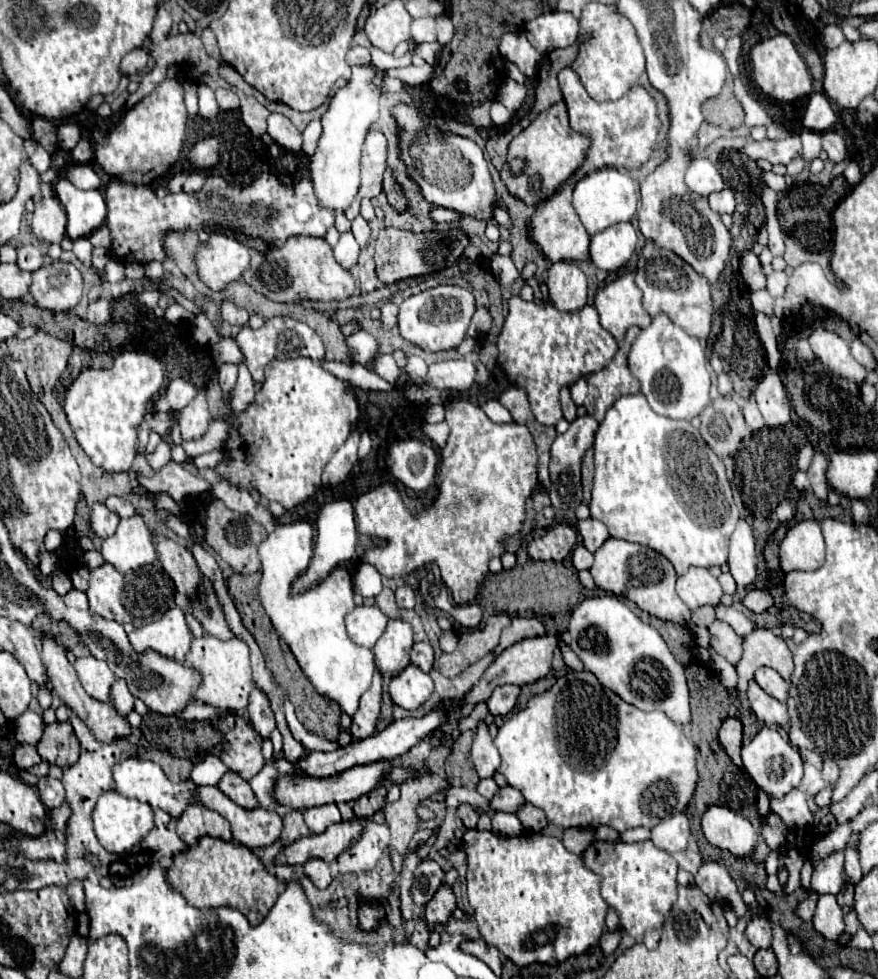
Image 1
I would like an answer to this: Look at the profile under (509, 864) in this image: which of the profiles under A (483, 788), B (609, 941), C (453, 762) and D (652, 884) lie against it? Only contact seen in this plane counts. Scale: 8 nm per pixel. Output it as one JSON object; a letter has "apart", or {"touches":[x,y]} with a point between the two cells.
{"A":"apart","B":{"touches":[600,936]},"C":"apart","D":{"touches":[599,878]}}

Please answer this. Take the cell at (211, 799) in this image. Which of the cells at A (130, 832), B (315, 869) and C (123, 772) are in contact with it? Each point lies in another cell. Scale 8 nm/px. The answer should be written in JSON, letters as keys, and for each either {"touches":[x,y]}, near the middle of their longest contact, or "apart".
{"A":"apart","B":"apart","C":{"touches":[194,795]}}

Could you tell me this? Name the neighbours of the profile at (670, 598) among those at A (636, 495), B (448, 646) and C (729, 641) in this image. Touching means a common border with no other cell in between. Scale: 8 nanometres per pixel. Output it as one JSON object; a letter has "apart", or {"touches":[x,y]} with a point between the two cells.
{"A":{"touches":[649,548]},"B":"apart","C":{"touches":[715,650]}}

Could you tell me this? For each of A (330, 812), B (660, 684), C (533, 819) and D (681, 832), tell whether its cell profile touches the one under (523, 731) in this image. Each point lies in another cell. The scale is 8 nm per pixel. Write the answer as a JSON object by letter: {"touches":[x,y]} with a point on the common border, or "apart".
{"A":"apart","B":{"touches":[633,704]},"C":{"touches":[539,808]},"D":{"touches":[667,817]}}

